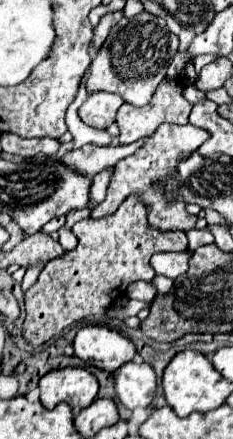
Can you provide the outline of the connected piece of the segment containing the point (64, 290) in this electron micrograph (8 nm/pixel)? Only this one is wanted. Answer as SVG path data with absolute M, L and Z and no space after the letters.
M131 194L115 214L105 216L105 218L83 218L81 222L77 222L71 230L73 234L79 238L79 244L75 250L65 252L63 256L51 260L45 264L45 268L39 274L39 280L27 290L25 294L25 310L27 310L27 318L23 322L23 338L31 344L31 346L41 346L47 340L51 340L55 334L59 334L63 328L67 328L69 324L85 318L85 316L97 316L103 314L103 310L107 306L111 306L115 302L115 298L119 296L119 288L121 288L121 296L125 294L127 286L131 282L137 280L145 280L149 282L153 278L153 268L149 264L149 258L155 252L183 252L187 250L187 236L185 232L179 230L155 230L149 220L149 208L145 202L141 202L139 196Z

